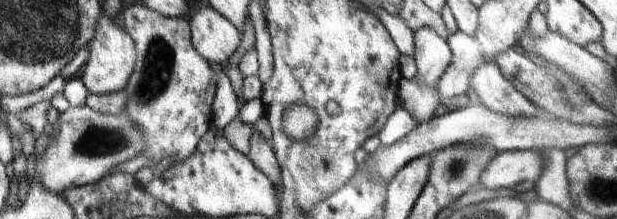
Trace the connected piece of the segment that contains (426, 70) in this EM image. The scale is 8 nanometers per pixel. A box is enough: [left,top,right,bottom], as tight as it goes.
[397,28,452,125]

